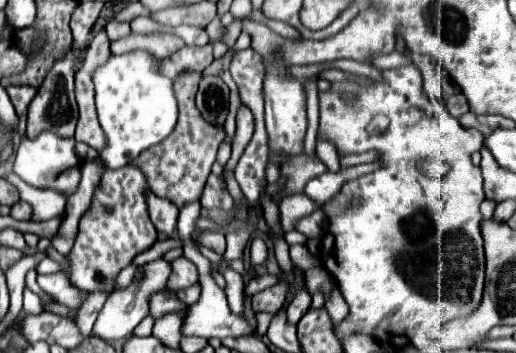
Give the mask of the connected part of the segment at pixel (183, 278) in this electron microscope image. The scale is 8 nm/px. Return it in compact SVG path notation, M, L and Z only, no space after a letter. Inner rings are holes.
M178 258L172 262L172 276L168 280L168 290L184 290L188 286L198 284L198 270L186 258Z

